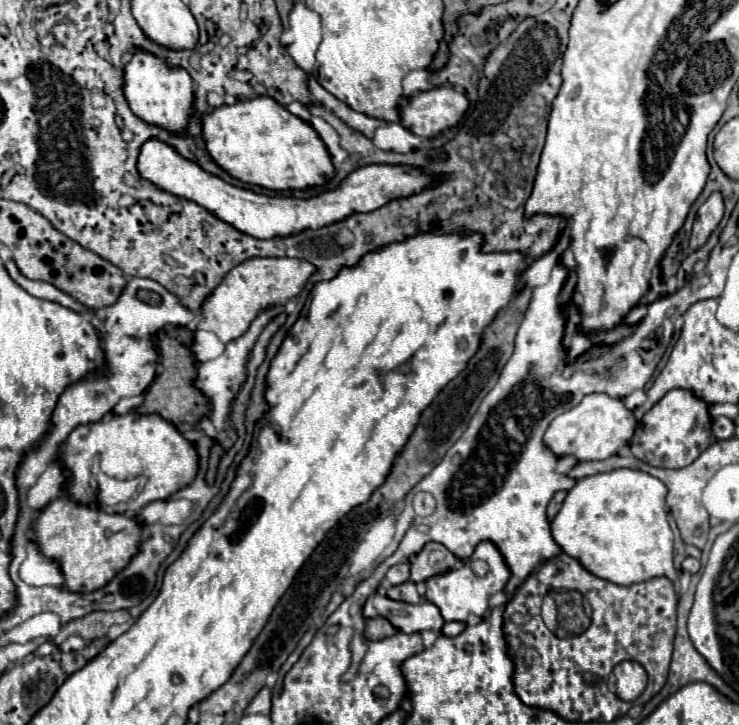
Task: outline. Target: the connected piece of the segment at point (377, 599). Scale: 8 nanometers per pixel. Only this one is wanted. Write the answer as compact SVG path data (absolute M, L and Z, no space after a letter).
M374 595L364 605L364 617L376 615L392 621L392 625L396 625L396 629L400 629L402 633L420 633L424 629L440 631L444 625L436 605L426 599L416 605L410 605L402 601L392 601L382 595Z

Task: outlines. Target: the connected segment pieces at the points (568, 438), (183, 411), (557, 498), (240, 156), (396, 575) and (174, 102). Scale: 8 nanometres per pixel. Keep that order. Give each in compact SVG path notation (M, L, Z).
M604 393L588 395L580 401L580 405L570 411L558 415L548 431L544 433L544 445L556 457L574 457L578 463L582 461L600 461L618 453L618 449L628 443L636 427L636 419L632 411L628 411L620 399L612 399Z
M172 327L162 331L162 339L156 337L156 347L162 349L162 373L152 381L152 385L144 393L144 403L136 407L138 413L156 413L168 423L172 423L180 433L186 433L198 425L198 421L210 411L210 401L192 385L192 377L196 377L196 361L192 359L192 351L188 341L192 339L192 331L184 327Z
M559 491L558 493L556 493L556 495L554 495L552 500L550 501L550 503L547 507L547 517L550 522L553 520L555 515L560 510L560 507L564 501L566 495L567 495L566 491Z
M254 97L240 99L234 105L222 105L202 115L202 141L210 153L210 157L230 173L234 179L250 185L258 185L272 191L288 191L288 189L306 189L314 185L324 185L334 177L334 167L330 155L318 137L318 133L304 123L302 119L288 113L282 105L272 101L272 97Z
M402 563L402 565L394 565L388 569L386 573L386 579L390 581L390 585L400 585L400 583L406 583L410 579L410 565L408 563Z
M134 49L130 61L124 63L124 97L134 115L146 123L164 125L176 133L184 133L184 121L188 119L194 95L192 95L192 77L182 67L168 67L164 59L156 57L150 51Z

